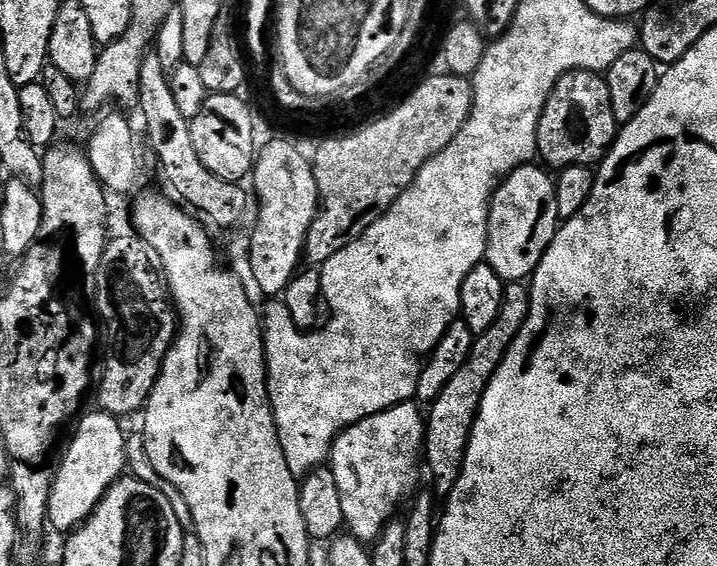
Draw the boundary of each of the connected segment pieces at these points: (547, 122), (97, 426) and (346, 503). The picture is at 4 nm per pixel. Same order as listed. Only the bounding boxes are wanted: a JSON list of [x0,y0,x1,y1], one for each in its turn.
[[536,72,617,169],[46,410,125,534],[330,402,426,546]]

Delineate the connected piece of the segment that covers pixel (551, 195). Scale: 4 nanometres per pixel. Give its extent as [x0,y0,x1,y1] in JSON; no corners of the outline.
[486,163,561,282]

